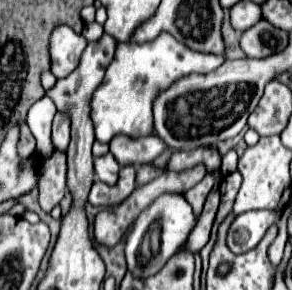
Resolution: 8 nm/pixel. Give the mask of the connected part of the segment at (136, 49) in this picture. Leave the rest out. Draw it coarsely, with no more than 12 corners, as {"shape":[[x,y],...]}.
{"shape":[[118,43],[90,99],[100,143],[152,133],[154,93],[222,55]]}

